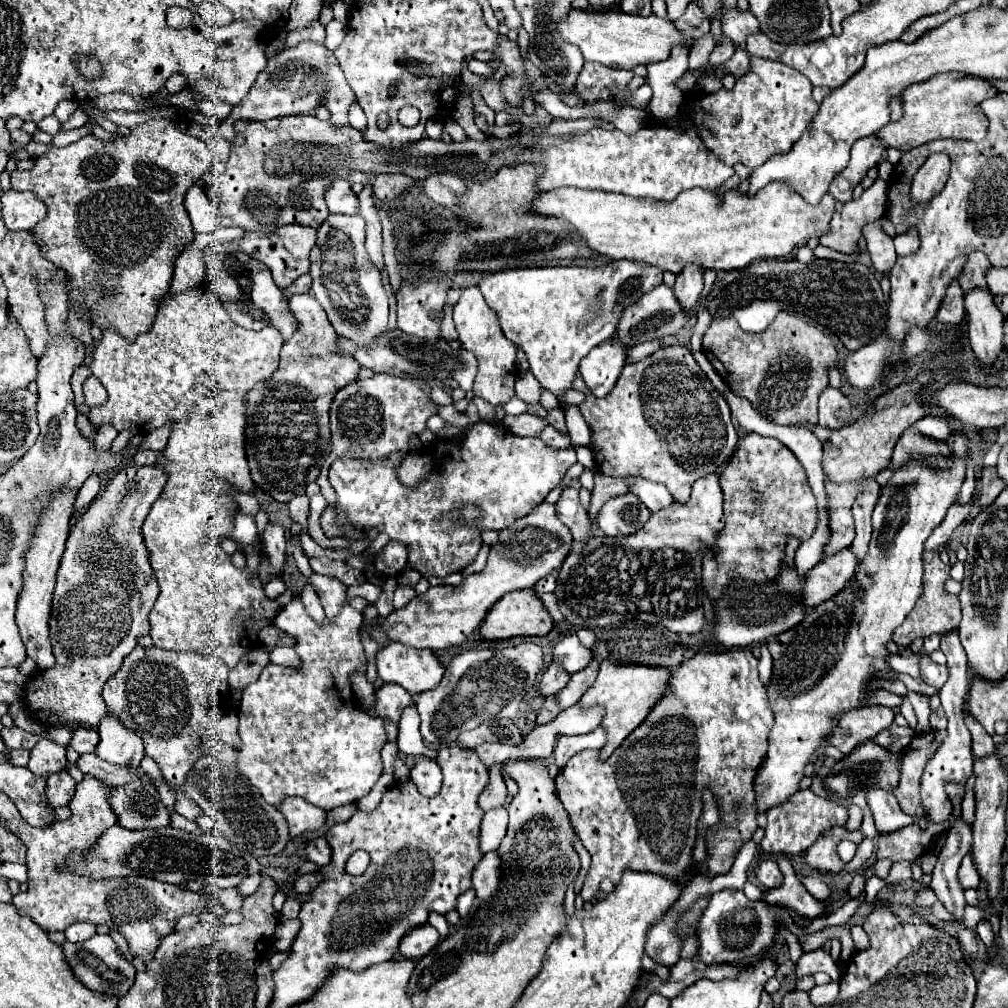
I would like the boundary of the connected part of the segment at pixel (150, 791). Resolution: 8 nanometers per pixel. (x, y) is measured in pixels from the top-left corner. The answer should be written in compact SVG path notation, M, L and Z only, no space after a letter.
M138 778L136 782L124 786L106 786L106 790L116 824L122 824L128 830L168 826L170 812L162 804L160 794L152 784Z

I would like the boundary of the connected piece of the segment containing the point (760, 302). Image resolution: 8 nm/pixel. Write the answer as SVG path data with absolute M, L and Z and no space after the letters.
M760 260L744 270L724 272L722 282L714 282L706 306L716 318L732 314L746 332L762 332L780 310L798 312L828 328L850 352L882 336L888 318L886 296L870 268L860 262L846 264L834 260L814 260L810 264Z

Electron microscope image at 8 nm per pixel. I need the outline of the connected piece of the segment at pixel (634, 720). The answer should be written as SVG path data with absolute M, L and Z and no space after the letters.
M604 660L600 664L600 672L592 688L582 696L582 706L594 706L602 704L606 706L606 716L602 720L602 726L608 730L608 742L600 750L600 758L606 760L610 754L632 734L650 714L652 706L656 706L662 700L662 694L668 688L670 682L670 670L662 668L650 668L650 666L638 666L638 664L612 664Z

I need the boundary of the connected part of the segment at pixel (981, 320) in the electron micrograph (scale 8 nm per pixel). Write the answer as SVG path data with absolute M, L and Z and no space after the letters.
M976 288L966 292L966 314L970 318L970 348L978 362L986 362L986 366L994 366L1000 352L1004 350L1004 316L996 308L990 290Z

